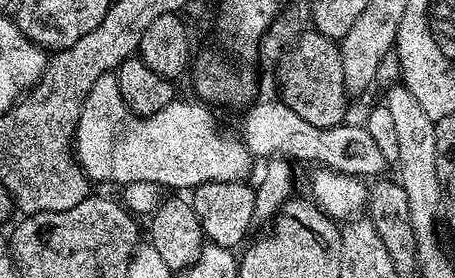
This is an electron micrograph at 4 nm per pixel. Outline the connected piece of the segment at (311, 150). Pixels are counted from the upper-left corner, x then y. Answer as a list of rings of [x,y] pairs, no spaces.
[[[279,98],[259,100],[248,109],[250,112],[241,120],[239,136],[249,149],[250,156],[277,158],[283,155],[294,161],[318,160],[318,165],[328,166],[335,172],[362,178],[380,177],[384,173],[381,171],[387,168],[387,162],[380,153],[379,146],[372,141],[371,134],[360,123],[345,122],[333,128],[316,128],[311,126],[311,122],[303,122],[303,118],[299,118],[299,114],[295,114],[291,106],[287,106]]]

